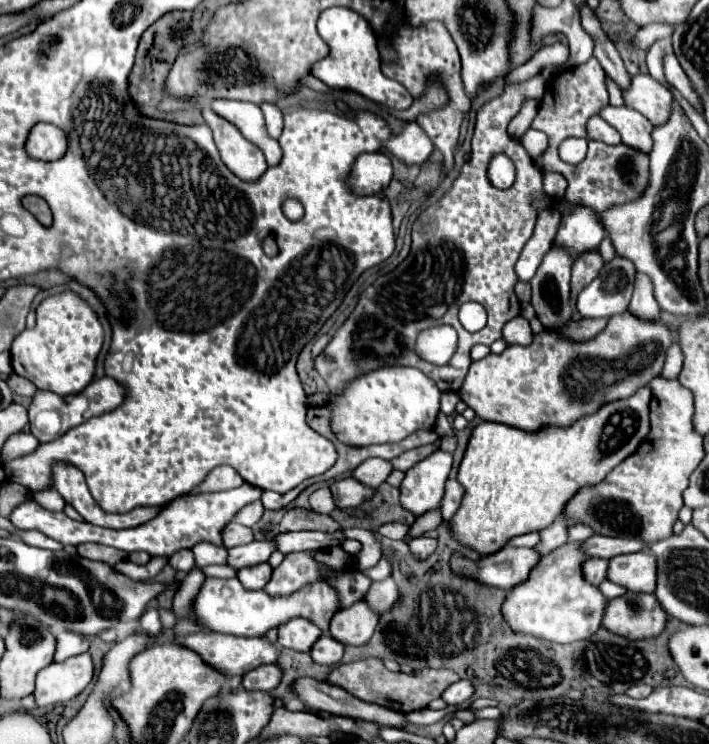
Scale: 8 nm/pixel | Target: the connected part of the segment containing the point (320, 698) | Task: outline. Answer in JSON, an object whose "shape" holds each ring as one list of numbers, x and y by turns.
{"shape":[[301,678,299,682,295,682,293,688,309,706,321,712,329,712,333,716,369,720,369,722,375,722,379,726,389,726,389,728,405,728,409,724,403,712,393,712,377,704,367,704,363,700,357,700,355,696,349,696,343,688,331,686,327,682]]}

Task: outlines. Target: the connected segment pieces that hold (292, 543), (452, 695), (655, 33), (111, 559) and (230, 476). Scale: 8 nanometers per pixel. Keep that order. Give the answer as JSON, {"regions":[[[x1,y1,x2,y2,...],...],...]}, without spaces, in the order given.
{"regions":[[[337,530,337,532,285,532,285,534,275,536,277,546,283,554,339,546,343,538,345,538,343,530]],[[459,680,455,684,451,684,445,692,443,692,443,700,453,706,453,704,465,704,469,702,473,696,473,684,469,684,469,680]],[[649,24,649,26,643,26,637,36,635,36,635,46,639,48,649,48,657,38,665,38,665,36,671,36,673,34,673,26,669,24]],[[81,544,81,548,77,546,79,556,87,558,87,560,97,560,97,562,105,562,109,566,115,566,117,562,125,560,127,554,109,546,101,546,101,544]],[[217,466,205,478,205,482,199,488,195,488,193,492,221,492,221,490,237,488,241,484,243,484,243,480,241,480,241,476,233,468,229,468,229,466]]]}

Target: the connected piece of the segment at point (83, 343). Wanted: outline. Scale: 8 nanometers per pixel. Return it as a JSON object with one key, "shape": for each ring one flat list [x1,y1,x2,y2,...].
{"shape":[[67,290,55,296,45,298,37,306,37,324,35,328,23,330,11,346,11,366,13,372,31,380,39,390,51,390,55,394,71,394,71,392,81,392,93,378,93,366,97,360,97,354,101,352,103,346,103,326,97,320,97,314,93,308,81,300,75,292]]}

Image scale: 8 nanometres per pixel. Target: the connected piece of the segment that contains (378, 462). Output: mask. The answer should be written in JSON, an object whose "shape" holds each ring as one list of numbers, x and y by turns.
{"shape":[[369,458,365,460,363,464,359,464,355,470,353,470,353,476,363,482,365,486,371,486,371,488,377,488,379,484,383,484,387,480,387,476,391,474,393,470,393,464,389,460,383,460,383,458]]}

